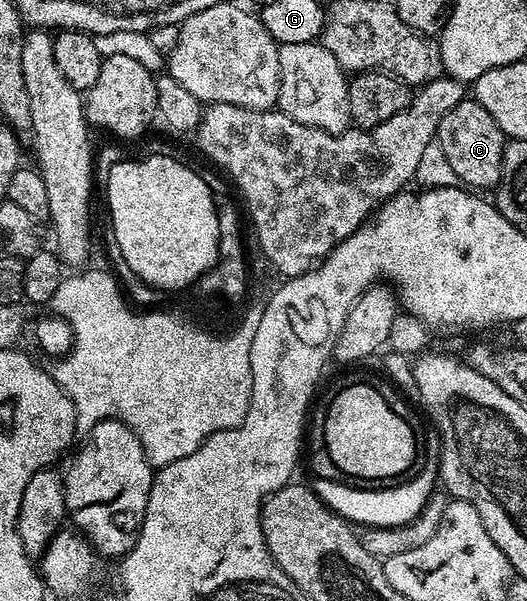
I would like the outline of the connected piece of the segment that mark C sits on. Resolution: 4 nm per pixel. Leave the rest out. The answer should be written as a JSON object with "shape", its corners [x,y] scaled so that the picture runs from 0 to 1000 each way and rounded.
{"shape":[[[882,163],[843,191],[827,218],[825,238],[831,246],[835,240],[835,253],[852,283],[873,298],[867,301],[875,308],[896,316],[934,316],[949,304],[960,228],[945,203],[930,196],[922,176],[909,173],[901,163]]]}

